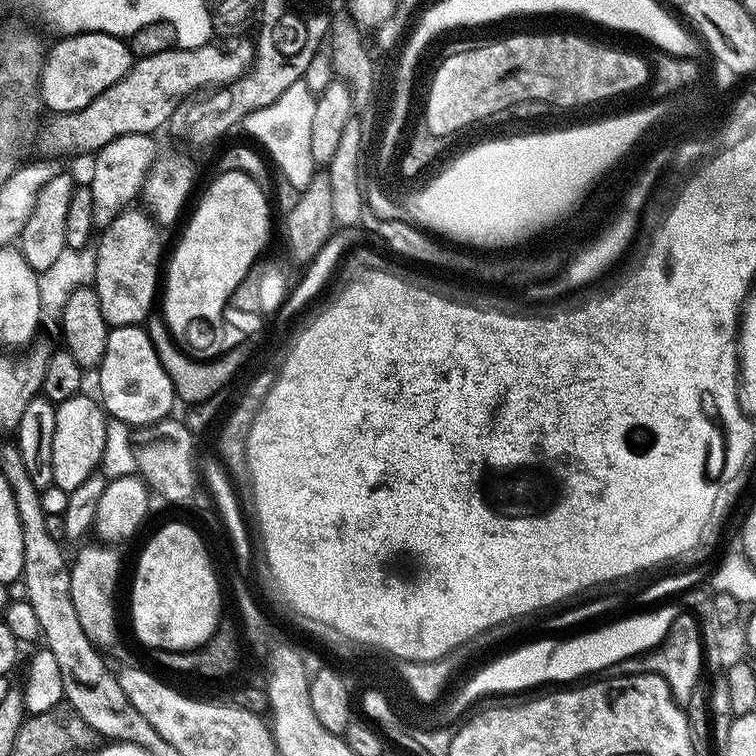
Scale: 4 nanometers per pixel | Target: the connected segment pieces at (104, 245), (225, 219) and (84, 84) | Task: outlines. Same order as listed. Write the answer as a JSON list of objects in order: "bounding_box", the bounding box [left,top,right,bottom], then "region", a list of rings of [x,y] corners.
[{"bounding_box":[94,206,164,328],"region":[[[136,206],[125,208],[114,222],[103,228],[99,233],[100,241],[96,240],[94,244],[97,256],[94,287],[98,306],[102,306],[102,318],[106,318],[112,328],[143,325],[153,315],[152,303],[158,300],[158,281],[162,276],[160,255],[164,252],[164,240],[160,237],[161,225],[147,211],[144,212],[139,212]]]},{"bounding_box":[162,172,272,357],"region":[[[220,172],[217,180],[204,192],[204,197],[196,204],[176,249],[172,252],[172,261],[166,264],[166,279],[162,284],[162,315],[172,335],[190,350],[203,357],[217,355],[218,346],[225,343],[222,338],[223,320],[221,309],[225,308],[223,298],[237,290],[242,282],[244,271],[259,258],[262,250],[268,247],[268,235],[272,232],[272,220],[268,217],[268,195],[265,189],[241,172]]]},{"bounding_box":[40,32,134,112],"region":[[[77,32],[65,35],[47,49],[41,72],[40,92],[48,112],[77,112],[94,102],[104,90],[110,90],[127,74],[134,63],[134,53],[127,39],[101,32]]]}]

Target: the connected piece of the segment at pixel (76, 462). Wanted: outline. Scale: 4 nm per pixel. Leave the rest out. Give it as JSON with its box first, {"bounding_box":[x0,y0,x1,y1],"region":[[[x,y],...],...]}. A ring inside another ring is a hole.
{"bounding_box":[52,394,109,493],"region":[[[77,394],[66,398],[66,402],[56,405],[56,417],[54,418],[54,478],[52,483],[57,484],[68,493],[78,490],[86,478],[90,478],[101,467],[103,450],[106,447],[106,428],[109,417],[103,407],[95,399],[83,394]]]}

